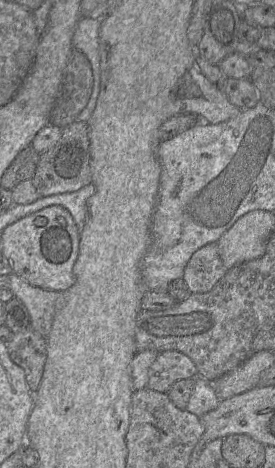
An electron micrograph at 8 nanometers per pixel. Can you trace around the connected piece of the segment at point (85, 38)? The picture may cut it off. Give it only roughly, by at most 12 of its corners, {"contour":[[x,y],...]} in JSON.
{"contour":[[81,17],[73,48],[87,57],[93,73],[90,99],[77,117],[92,116],[101,87],[99,43],[101,21]]}

